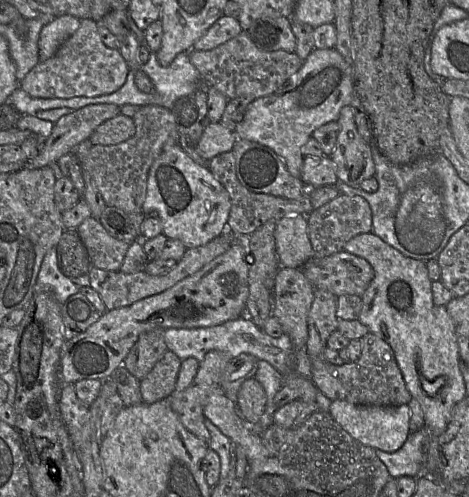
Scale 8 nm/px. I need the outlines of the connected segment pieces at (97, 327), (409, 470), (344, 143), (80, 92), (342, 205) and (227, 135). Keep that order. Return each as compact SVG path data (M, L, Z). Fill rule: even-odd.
M245 239L236 240L226 252L169 289L129 306L102 313L84 332L65 341L59 364L61 385L81 380L108 380L123 365L129 351L145 332L157 328L210 327L245 316L249 297L246 256Z
M424 425L416 432L410 432L403 446L395 452L376 449L380 460L386 465L391 477L427 476L426 453L429 445L429 433Z
M351 106L341 109L337 123L340 131L330 158L336 165L338 180L353 188L360 188L363 181L375 175L370 146L357 130Z
M82 19L76 32L62 43L53 56L38 62L20 82L20 86L34 98L96 97L120 89L129 71L130 68L121 53L108 48L102 42L97 22Z
M340 193L335 199L314 209L307 216L307 223L313 258L321 259L343 251L345 244L353 237L372 232L372 212L362 197Z
M211 122L198 143L198 153L209 161L219 154L232 151L237 139L235 132L221 122Z

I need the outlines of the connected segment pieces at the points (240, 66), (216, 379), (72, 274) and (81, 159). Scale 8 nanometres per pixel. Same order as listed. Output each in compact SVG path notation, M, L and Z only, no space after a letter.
M245 31L212 50L191 50L189 57L205 81L218 89L228 100L240 99L250 103L287 86L290 78L303 65L303 60L295 52L259 49Z
M209 351L199 362L197 373L191 384L181 392L171 394L171 408L178 416L183 426L196 437L204 440L208 445L210 434L204 425L203 406L213 392L223 391L220 387L220 377L231 358L220 351Z
M65 229L56 245L62 273L79 286L90 286L90 269L94 267L76 229Z
M158 105L142 106L133 116L133 121L136 132L128 140L115 145L93 145L86 140L76 147L74 153L65 154L57 160L62 176L71 180L80 199L85 190L85 172L93 180L107 206L116 207L127 214L143 212L149 169L164 148L179 144L179 134L173 112Z

